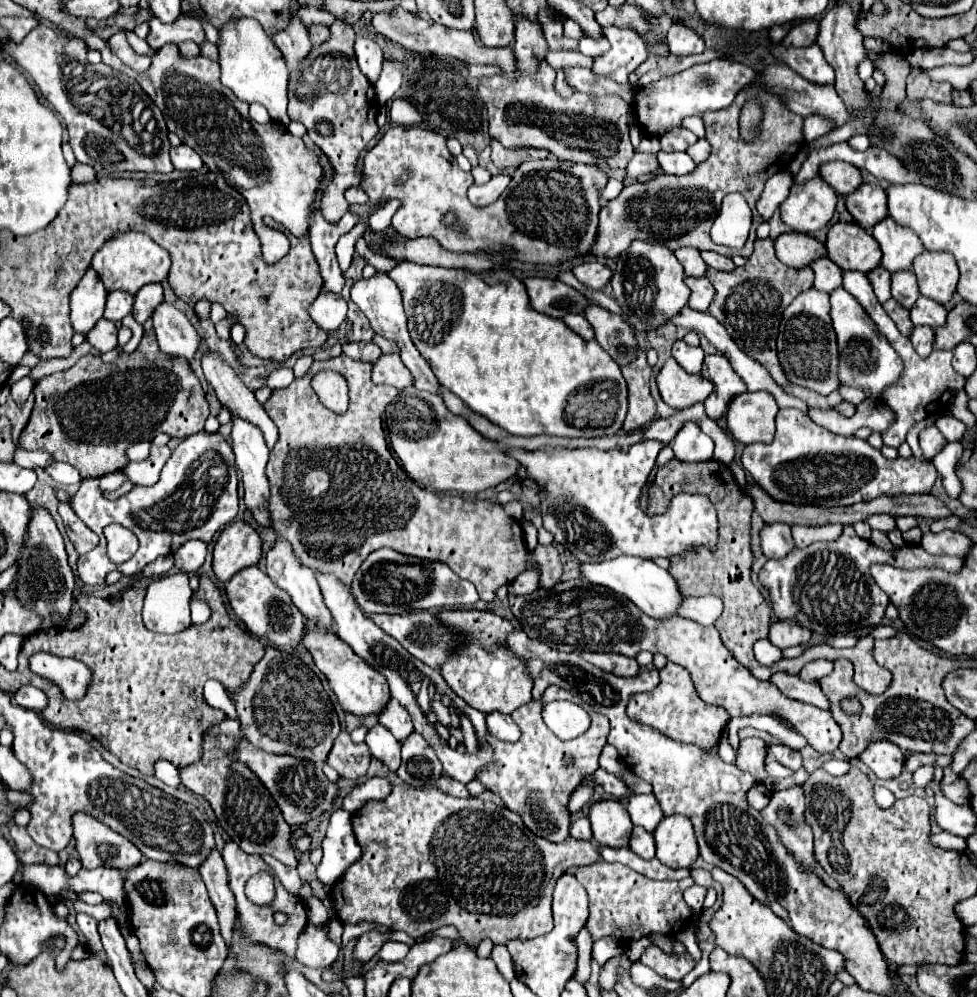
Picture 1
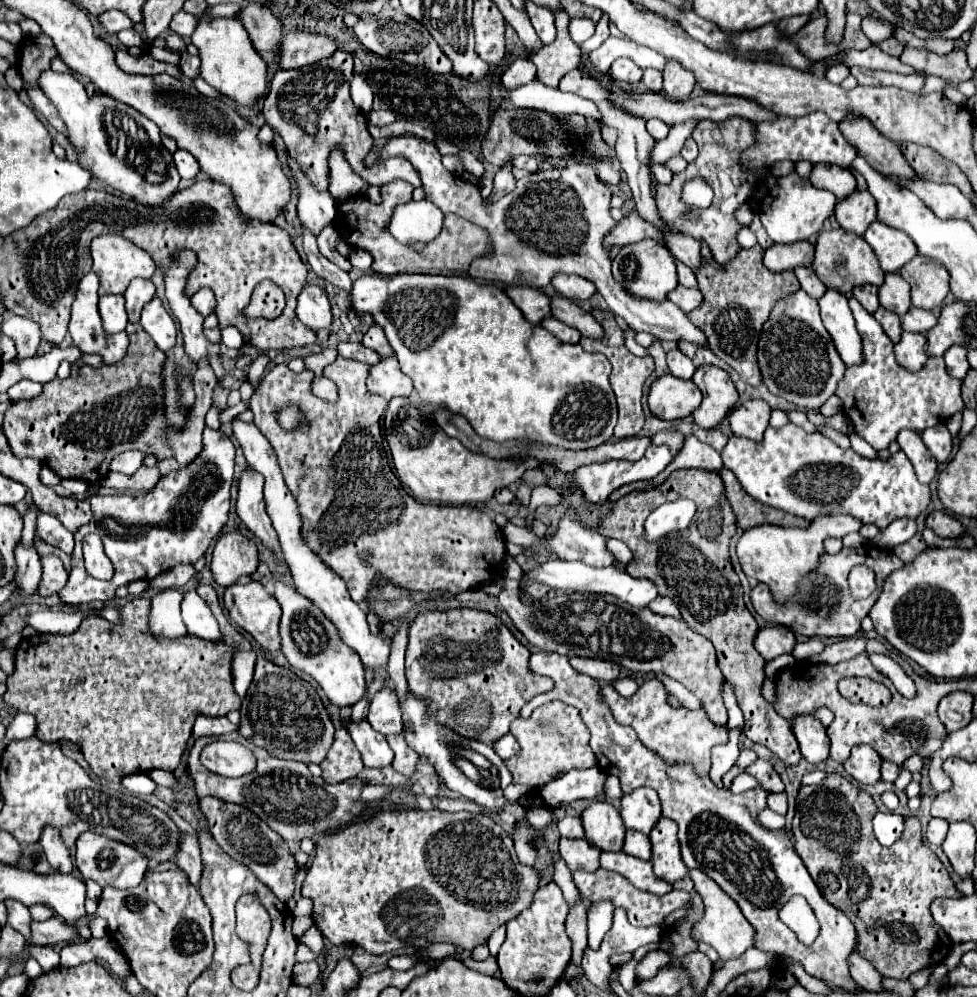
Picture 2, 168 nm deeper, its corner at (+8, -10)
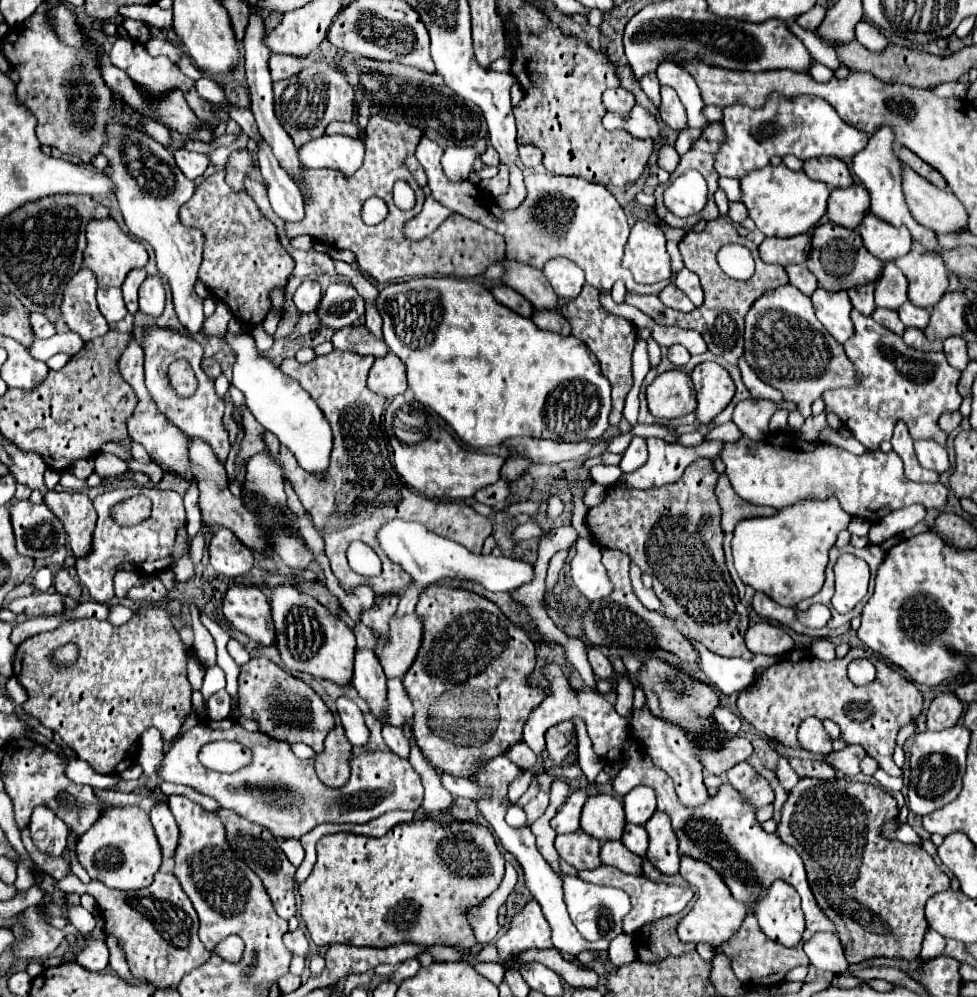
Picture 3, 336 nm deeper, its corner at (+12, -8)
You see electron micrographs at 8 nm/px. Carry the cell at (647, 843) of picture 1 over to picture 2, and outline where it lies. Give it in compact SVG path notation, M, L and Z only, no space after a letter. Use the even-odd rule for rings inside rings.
M626 830L626 842L624 842L624 852L630 856L636 856L640 860L650 860L652 850L650 850L650 840L646 834L638 834L636 830Z

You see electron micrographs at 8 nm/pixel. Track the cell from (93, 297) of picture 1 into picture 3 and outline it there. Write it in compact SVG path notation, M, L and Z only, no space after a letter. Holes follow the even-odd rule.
M82 268L70 280L60 310L68 328L80 334L84 342L104 336L110 330L96 304L96 276L88 268Z

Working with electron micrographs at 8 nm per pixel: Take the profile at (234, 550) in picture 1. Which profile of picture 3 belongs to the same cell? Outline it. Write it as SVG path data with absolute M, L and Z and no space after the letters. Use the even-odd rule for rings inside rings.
M220 528L210 542L210 564L218 574L224 576L242 576L252 570L254 554L244 546L234 532Z

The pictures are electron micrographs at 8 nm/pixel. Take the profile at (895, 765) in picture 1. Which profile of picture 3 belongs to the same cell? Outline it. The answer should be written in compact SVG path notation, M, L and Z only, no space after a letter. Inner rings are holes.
M858 744L854 746L846 746L842 748L840 752L832 752L828 754L828 760L830 764L840 770L844 776L852 778L856 774L860 774L860 762L862 762L862 756L866 756L866 750Z

